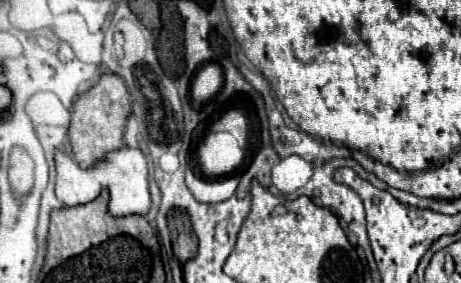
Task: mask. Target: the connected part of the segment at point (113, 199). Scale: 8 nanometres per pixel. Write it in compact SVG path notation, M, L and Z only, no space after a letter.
M120 148L110 152L98 166L82 170L76 160L66 154L56 154L56 196L66 206L80 206L92 202L102 188L110 190L108 210L112 216L140 214L146 216L150 210L150 192L148 192L148 162L140 148Z

